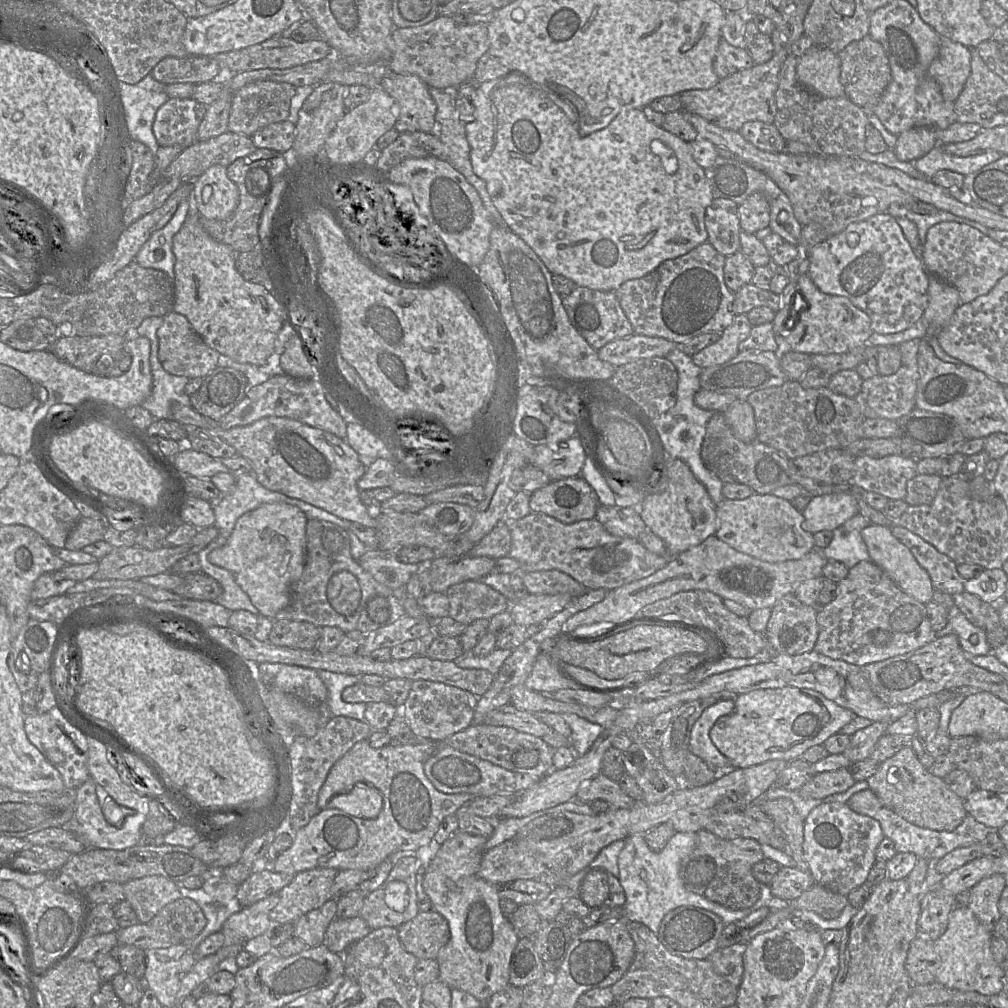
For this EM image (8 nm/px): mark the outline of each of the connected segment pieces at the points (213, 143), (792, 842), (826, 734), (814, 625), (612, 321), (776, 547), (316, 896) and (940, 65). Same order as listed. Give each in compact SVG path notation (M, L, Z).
M227 131L206 141L196 141L185 148L161 173L160 179L180 178L183 182L193 182L209 167L228 167L256 149L251 137Z
M787 798L766 800L761 802L760 807L784 834L785 852L793 859L794 866L802 871L809 871L803 853L804 820L792 801Z
M797 687L750 691L735 697L734 704L733 711L718 718L709 731L711 741L729 760L732 768L747 768L775 759L787 762L798 759L810 747L823 744L830 736L838 734L842 727L857 716L815 690Z
M790 593L771 608L765 636L779 654L791 656L814 651L819 636L819 608L803 604Z
M576 286L570 294L562 296L562 303L572 325L597 351L615 339L634 334L632 324L623 311L614 291L601 291Z
M753 493L745 499L723 499L716 508L715 535L735 550L777 563L800 559L814 548L813 534L803 529L804 517L790 501L773 494Z
M316 868L295 874L291 883L278 892L279 902L269 914L272 924L294 923L302 915L322 907L332 899L331 887L338 872L334 868Z
M941 38L939 52L928 74L937 81L946 101L954 102L960 95L971 72L970 59L971 49Z

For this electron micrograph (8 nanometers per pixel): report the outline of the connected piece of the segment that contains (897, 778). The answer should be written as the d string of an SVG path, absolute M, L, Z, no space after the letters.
M911 745L882 762L867 782L885 807L918 827L953 831L967 815L964 800L947 787L944 779L934 776L921 764Z

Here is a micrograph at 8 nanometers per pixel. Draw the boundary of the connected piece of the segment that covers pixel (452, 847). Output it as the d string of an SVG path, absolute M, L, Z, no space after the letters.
M457 831L440 845L435 857L424 872L422 887L433 903L433 910L448 922L450 938L437 956L439 980L450 988L459 989L474 996L481 1005L495 993L509 985L510 962L519 938L499 906L498 886L477 876L488 838Z

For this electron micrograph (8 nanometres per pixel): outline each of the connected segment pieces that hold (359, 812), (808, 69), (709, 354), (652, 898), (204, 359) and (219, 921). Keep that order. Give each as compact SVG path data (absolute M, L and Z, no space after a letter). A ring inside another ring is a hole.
M358 783L349 793L333 797L326 808L339 809L361 819L374 819L383 808L383 797L376 788Z
M813 45L798 58L796 78L798 83L825 98L845 97L840 82L841 62L837 53Z
M736 314L732 324L721 333L715 343L691 356L693 362L703 369L730 361L739 353L739 344L749 336L751 328L745 314Z
M675 832L659 852L649 849L643 834L633 834L625 839L625 845L618 855L619 873L617 875L625 894L623 906L625 921L642 923L656 935L664 916L680 906L694 906L713 912L721 918L725 925L740 920L764 906L768 907L770 911L788 906L788 901L775 897L769 886L765 884L760 886L758 900L752 906L743 909L731 909L688 891L683 885L679 871L681 862L695 848L696 844L695 832Z
M171 311L163 318L163 323L157 331L158 358L166 372L189 379L204 378L217 367L220 354L203 341L185 316Z
M214 871L205 877L200 889L179 886L183 898L194 900L202 909L207 924L202 932L189 943L189 951L194 951L209 935L220 932L224 922L243 908L237 899L239 885L228 882L221 871Z

